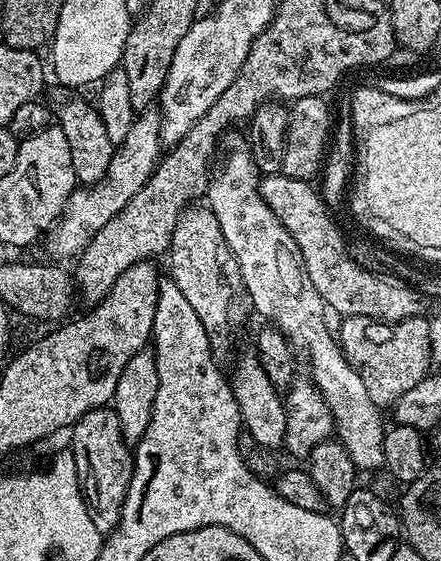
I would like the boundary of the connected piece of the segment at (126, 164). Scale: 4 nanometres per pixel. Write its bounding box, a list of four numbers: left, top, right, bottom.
[47,108,161,260]

